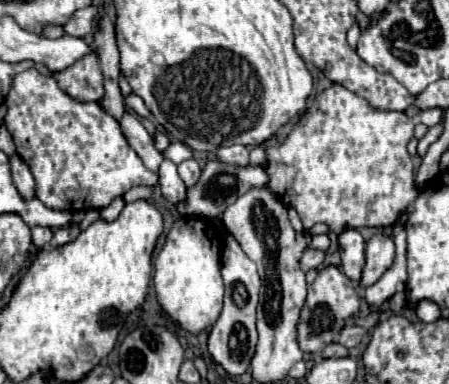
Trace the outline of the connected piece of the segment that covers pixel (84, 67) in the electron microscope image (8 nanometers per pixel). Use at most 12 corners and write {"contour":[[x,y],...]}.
{"contour":[[95,52],[53,74],[81,102],[101,102],[103,74]]}

